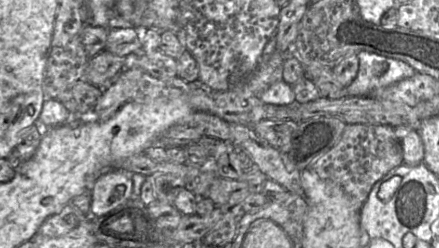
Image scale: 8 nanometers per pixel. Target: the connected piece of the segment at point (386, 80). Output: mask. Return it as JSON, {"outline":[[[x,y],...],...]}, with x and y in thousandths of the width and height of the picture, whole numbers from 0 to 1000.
{"outline":[[[836,206],[811,218],[818,250],[809,319],[788,351],[790,391],[843,387],[856,359],[941,306],[948,286],[927,254]]]}

